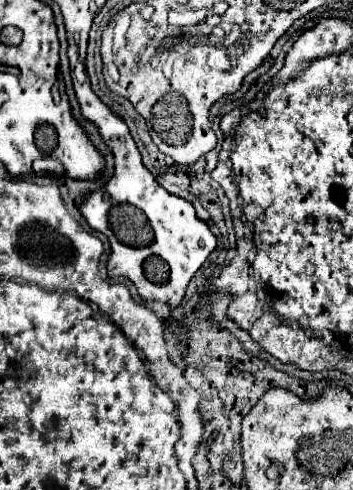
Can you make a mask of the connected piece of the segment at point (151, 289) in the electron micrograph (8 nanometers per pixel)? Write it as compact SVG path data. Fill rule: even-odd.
M90 81L74 83L74 91L82 109L82 115L94 121L114 153L114 177L106 187L88 195L80 207L88 225L110 239L112 253L106 269L110 277L128 277L144 301L162 301L176 309L186 293L186 287L194 273L202 267L206 257L216 247L206 221L198 219L194 205L182 197L168 193L154 175L142 165L140 151L126 127L116 113L98 99L92 91ZM118 119L118 127L116 127Z

